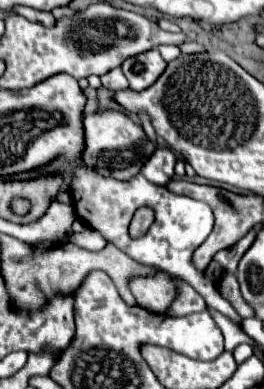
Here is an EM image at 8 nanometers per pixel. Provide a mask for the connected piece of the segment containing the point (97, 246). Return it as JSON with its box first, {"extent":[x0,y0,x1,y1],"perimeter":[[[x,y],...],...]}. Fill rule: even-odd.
{"extent":[70,229,106,251],"perimeter":[[[84,229],[82,233],[72,235],[70,241],[82,249],[88,249],[88,251],[102,251],[106,247],[104,237],[98,233],[92,233],[92,229]]]}

